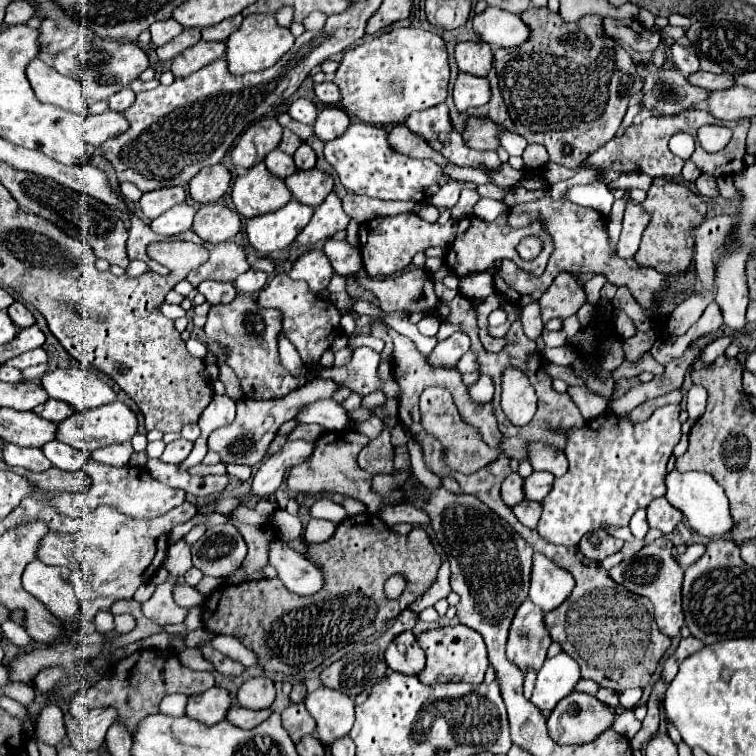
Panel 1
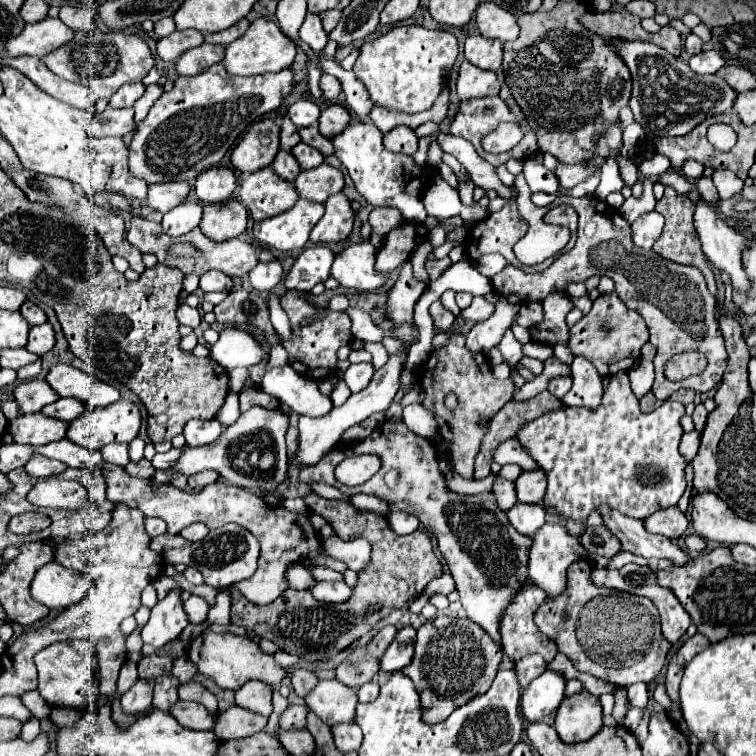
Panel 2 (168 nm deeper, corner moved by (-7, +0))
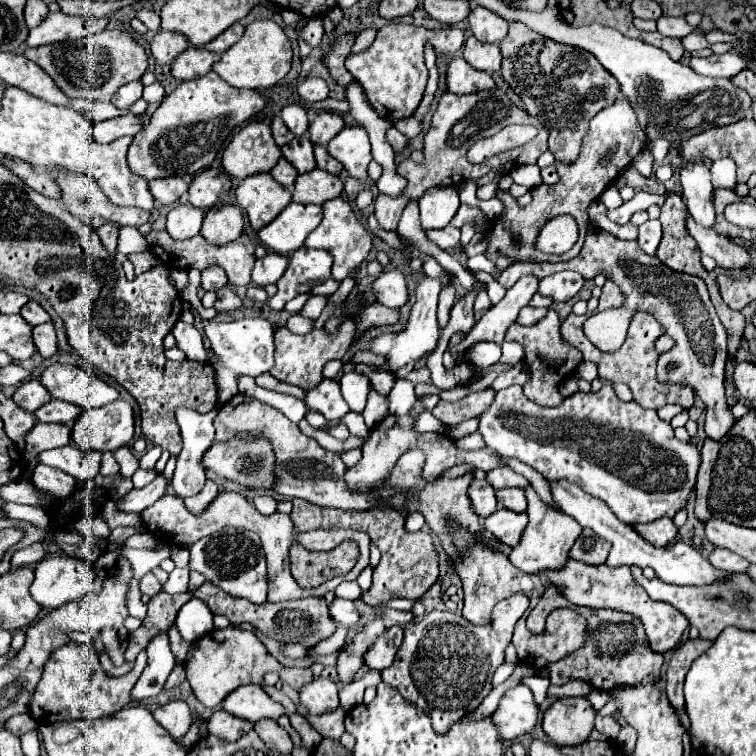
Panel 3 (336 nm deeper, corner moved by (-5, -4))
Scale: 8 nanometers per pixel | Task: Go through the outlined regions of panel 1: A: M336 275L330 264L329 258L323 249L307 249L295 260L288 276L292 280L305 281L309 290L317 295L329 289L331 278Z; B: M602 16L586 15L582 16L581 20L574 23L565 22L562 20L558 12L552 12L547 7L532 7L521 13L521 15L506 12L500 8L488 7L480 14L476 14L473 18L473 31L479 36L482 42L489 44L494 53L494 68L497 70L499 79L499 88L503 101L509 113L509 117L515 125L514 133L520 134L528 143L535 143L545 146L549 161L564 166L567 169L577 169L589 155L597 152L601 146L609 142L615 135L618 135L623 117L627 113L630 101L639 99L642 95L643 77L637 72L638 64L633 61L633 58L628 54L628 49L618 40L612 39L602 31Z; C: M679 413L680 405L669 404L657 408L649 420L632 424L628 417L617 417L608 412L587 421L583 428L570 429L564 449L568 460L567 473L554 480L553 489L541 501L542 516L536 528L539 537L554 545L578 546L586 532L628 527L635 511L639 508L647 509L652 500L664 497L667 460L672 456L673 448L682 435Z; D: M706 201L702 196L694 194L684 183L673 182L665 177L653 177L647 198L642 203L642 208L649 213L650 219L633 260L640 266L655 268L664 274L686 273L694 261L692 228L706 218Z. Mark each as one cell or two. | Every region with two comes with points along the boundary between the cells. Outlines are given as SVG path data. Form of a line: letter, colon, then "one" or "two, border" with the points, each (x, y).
A: one
B: two, border (520, 15), (530, 31), (528, 38), (519, 45), (501, 47), (493, 52)
C: one
D: one

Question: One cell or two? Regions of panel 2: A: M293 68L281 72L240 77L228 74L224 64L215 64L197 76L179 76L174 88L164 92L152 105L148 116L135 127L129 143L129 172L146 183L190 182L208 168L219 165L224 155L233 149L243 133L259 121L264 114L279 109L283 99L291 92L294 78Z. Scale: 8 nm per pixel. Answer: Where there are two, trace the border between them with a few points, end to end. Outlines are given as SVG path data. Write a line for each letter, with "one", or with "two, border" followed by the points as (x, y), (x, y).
A: one

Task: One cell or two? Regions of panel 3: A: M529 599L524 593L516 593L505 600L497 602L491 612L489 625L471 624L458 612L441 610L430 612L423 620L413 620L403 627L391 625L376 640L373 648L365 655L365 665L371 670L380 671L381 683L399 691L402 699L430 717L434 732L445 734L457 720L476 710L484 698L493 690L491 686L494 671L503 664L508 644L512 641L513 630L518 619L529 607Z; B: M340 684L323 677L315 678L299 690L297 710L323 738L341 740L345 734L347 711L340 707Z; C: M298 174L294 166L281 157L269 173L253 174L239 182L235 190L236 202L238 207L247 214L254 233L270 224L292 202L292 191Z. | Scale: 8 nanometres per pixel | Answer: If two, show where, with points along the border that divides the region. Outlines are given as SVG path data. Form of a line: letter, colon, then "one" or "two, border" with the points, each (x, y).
A: two, border (403, 627), (403, 640), (397, 650), (396, 658), (381, 673)
B: two, border (300, 702), (309, 713), (314, 715), (324, 714), (339, 707)
C: two, border (268, 173), (280, 183), (291, 192)

